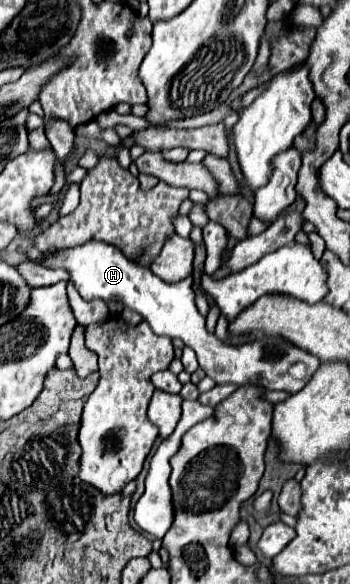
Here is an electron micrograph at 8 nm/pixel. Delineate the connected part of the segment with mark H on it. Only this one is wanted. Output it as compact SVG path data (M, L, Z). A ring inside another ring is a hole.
M89 241L81 247L57 251L55 255L43 255L45 265L49 269L63 267L71 273L71 281L77 287L79 295L85 301L93 299L119 299L125 307L137 311L153 329L155 335L165 337L179 337L187 347L197 353L199 367L217 383L235 383L235 385L257 385L269 391L287 391L297 393L305 387L311 375L319 369L319 359L291 341L273 335L273 337L259 337L251 343L243 345L227 345L219 341L215 335L209 335L205 329L205 317L195 307L195 295L191 289L191 277L179 283L165 283L161 281L149 267L129 261L117 247L111 247L101 241ZM295 363L305 365L305 377L295 379L289 375L289 367Z

